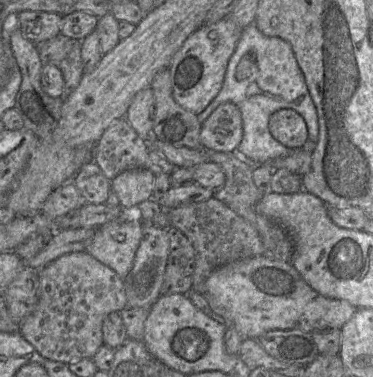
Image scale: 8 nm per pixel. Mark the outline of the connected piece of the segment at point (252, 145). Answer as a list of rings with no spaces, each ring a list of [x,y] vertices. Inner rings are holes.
[[[255,22],[243,29],[235,51],[229,59],[220,92],[197,118],[206,118],[209,112],[213,112],[226,102],[235,104],[242,116],[243,137],[235,153],[255,165],[267,164],[293,152],[276,141],[269,131],[269,118],[278,110],[293,109],[299,113],[307,126],[308,141],[316,143],[318,140],[316,107],[291,45],[281,38],[265,36]]]

